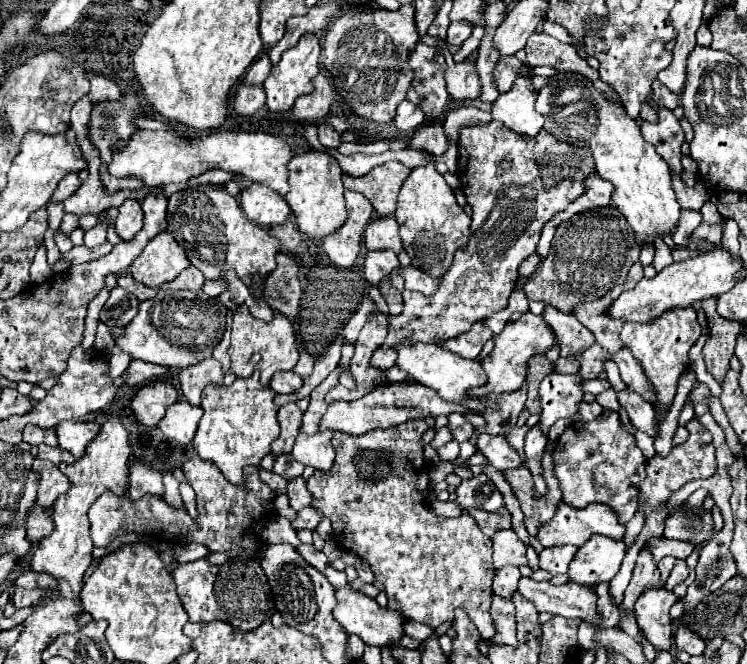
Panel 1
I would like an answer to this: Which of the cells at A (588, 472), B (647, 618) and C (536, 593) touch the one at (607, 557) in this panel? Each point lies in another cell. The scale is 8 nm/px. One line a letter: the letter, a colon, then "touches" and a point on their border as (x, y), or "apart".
A: apart
B: apart
C: touches (581, 584)

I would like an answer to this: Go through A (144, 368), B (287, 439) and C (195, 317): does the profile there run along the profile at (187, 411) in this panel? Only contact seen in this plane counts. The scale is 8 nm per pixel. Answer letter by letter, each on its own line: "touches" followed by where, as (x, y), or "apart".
A: apart
B: apart
C: apart

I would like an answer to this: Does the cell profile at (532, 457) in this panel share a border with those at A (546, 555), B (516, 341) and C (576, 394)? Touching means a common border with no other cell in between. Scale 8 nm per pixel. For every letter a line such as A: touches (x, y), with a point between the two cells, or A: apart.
A: apart
B: apart
C: touches (541, 428)

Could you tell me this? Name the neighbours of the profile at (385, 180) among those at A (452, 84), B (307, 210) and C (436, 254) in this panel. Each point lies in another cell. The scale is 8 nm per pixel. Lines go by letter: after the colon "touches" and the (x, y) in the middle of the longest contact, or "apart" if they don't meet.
A: apart
B: touches (342, 181)
C: touches (399, 191)

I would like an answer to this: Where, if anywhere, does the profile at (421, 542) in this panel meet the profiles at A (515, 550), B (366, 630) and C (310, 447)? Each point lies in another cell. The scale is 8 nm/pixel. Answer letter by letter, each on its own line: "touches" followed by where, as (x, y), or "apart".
A: touches (492, 554)
B: touches (399, 612)
C: touches (334, 455)

